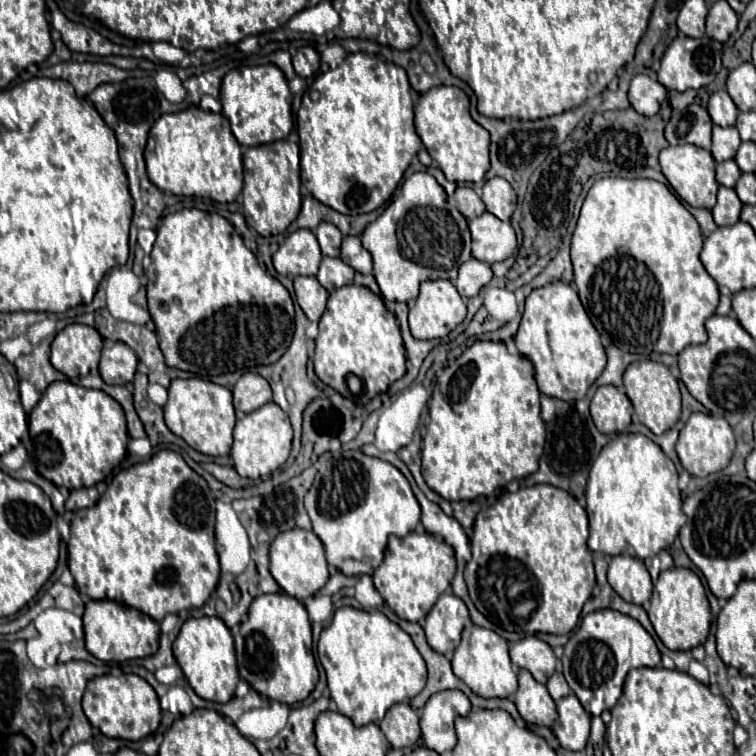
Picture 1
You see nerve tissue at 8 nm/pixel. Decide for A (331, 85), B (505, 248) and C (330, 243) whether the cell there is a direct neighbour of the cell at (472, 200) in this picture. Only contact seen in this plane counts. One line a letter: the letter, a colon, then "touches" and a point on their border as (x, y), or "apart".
A: apart
B: touches (477, 216)
C: apart

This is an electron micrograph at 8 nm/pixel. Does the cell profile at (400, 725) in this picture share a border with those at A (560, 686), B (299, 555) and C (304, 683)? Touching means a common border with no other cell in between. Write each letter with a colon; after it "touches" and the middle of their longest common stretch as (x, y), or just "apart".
A: apart
B: apart
C: apart

